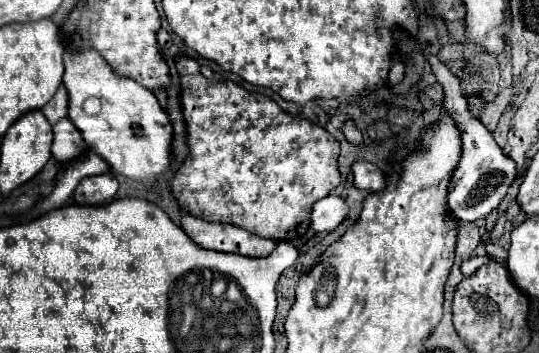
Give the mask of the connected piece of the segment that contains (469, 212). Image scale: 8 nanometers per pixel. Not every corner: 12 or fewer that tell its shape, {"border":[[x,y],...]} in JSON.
{"border":[[427,57],[459,123],[463,155],[449,185],[449,213],[477,221],[519,177],[493,133],[467,113],[455,75]]}

